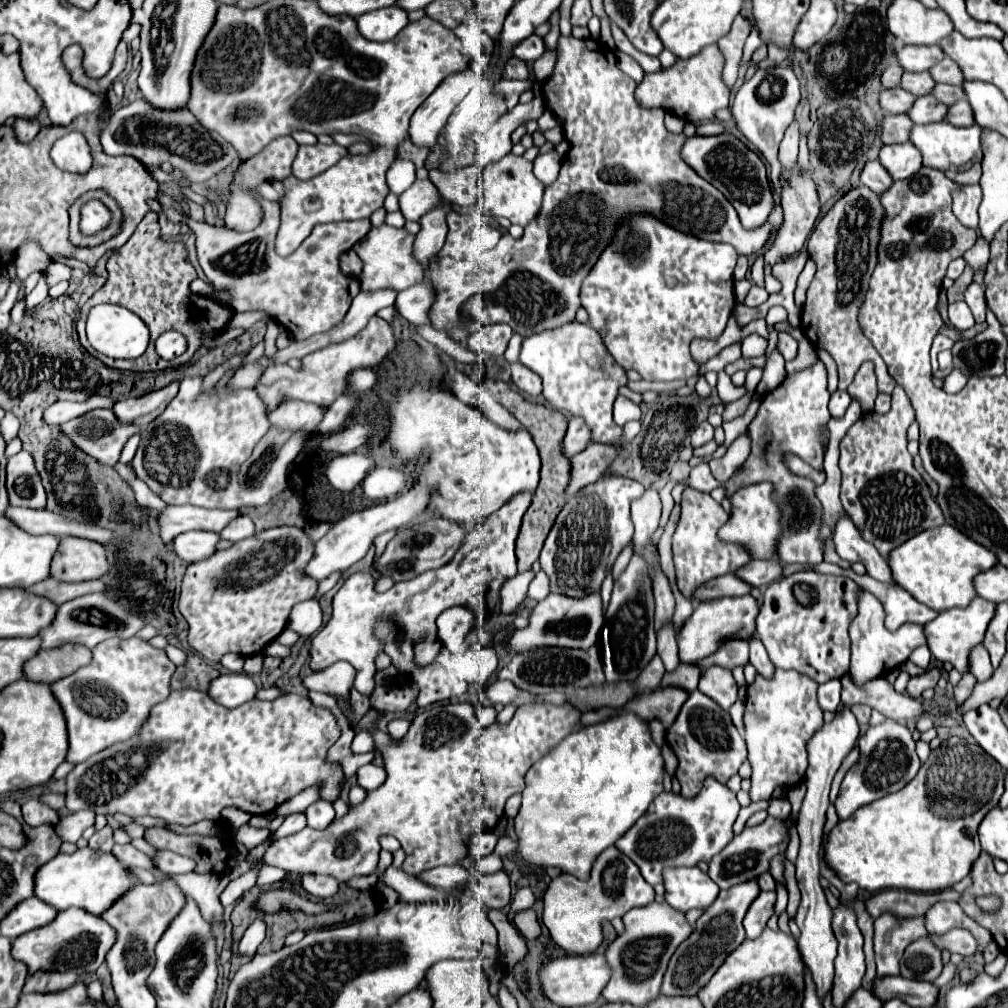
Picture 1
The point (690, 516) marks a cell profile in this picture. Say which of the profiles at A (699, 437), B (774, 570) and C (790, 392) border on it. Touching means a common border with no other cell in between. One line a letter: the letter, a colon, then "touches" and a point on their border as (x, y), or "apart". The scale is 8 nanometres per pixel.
A: apart
B: touches (743, 566)
C: touches (697, 489)

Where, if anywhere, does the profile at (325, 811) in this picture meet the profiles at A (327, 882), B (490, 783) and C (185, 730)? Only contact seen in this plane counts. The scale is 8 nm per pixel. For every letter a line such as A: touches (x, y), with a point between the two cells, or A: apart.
A: apart
B: touches (320, 829)
C: touches (325, 799)

